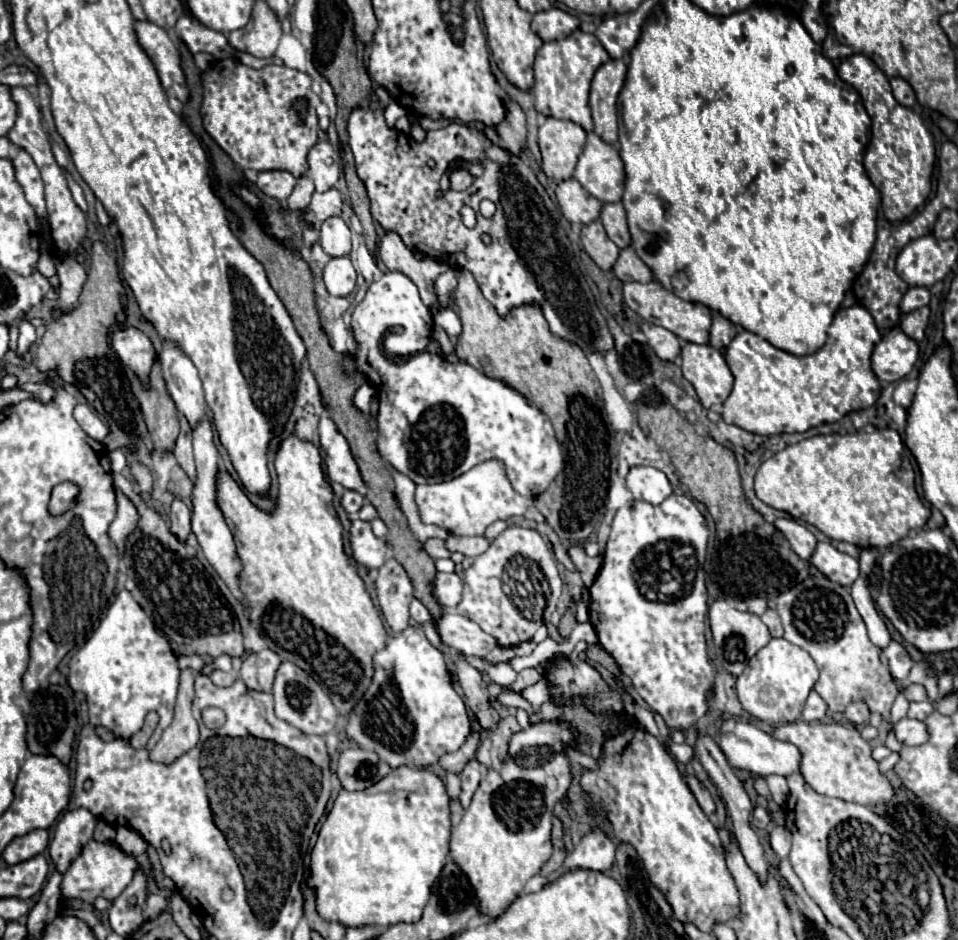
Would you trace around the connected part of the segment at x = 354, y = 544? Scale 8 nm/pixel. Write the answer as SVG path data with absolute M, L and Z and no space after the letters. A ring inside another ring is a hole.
M354 520L348 540L350 540L352 558L358 564L362 564L366 570L376 570L384 564L384 552L388 548L388 544L378 540L372 534L372 528L368 522Z

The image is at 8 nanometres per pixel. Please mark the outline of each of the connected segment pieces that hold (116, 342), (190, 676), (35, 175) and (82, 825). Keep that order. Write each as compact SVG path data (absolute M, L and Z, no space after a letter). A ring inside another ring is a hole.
M122 326L112 332L112 348L122 364L126 364L144 386L148 386L148 374L156 362L156 350L150 338L134 326Z
M186 668L180 674L180 686L178 686L178 698L174 708L174 720L172 724L162 732L162 738L158 744L150 750L150 760L170 764L184 752L196 746L198 742L198 724L190 712L192 708L192 696L194 696L194 678L196 672Z
M18 148L14 160L12 160L14 168L16 168L16 180L22 184L24 192L26 192L26 200L34 206L40 222L44 222L46 218L46 202L44 202L44 184L40 178L40 172L32 160L32 156Z
M76 808L62 814L50 842L50 856L60 872L66 872L70 862L80 854L82 842L92 838L96 822L96 816L86 808Z

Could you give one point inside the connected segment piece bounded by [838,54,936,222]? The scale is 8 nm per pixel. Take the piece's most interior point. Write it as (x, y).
(899, 159)

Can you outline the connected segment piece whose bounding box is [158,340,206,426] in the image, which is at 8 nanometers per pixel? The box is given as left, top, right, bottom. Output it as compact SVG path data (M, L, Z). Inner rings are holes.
M174 340L162 342L158 360L162 364L164 380L172 400L176 402L176 408L188 418L190 426L194 426L206 416L204 390L194 362L182 352L182 348L178 348L178 344L174 344Z

